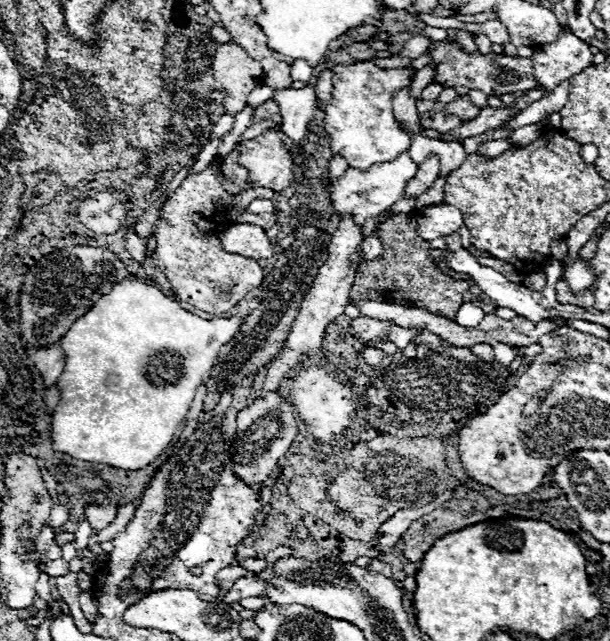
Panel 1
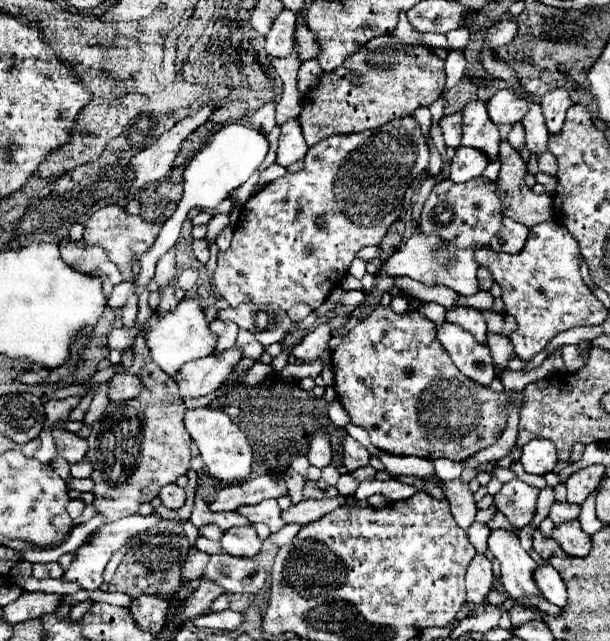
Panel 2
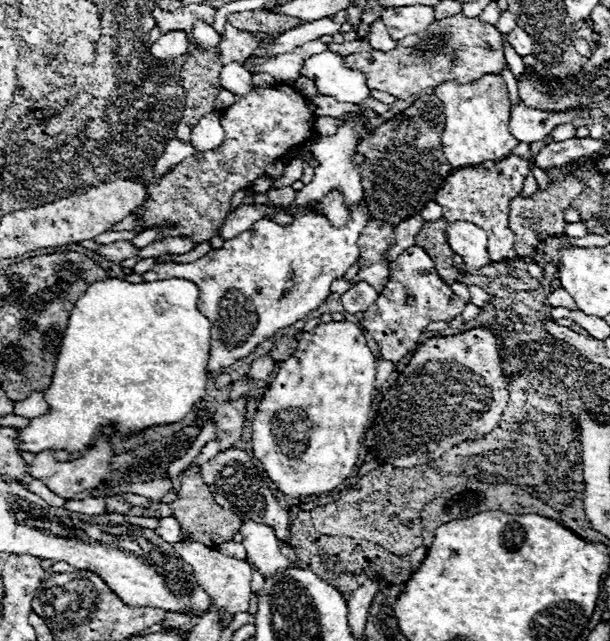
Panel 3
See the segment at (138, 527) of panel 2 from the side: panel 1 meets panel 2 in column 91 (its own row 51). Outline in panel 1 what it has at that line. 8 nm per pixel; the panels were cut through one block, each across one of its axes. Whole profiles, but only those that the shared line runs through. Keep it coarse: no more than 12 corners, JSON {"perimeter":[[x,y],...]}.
{"perimeter":[[564,32],[530,60],[548,94],[592,64],[586,42]]}

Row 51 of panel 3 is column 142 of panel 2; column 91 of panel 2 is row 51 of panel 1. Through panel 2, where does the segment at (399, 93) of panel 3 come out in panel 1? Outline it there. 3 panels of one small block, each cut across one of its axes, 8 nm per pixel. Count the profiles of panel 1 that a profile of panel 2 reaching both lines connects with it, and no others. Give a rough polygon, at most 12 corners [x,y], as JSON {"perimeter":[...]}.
{"perimeter":[[438,42],[442,86],[538,86],[528,58],[464,54]]}

